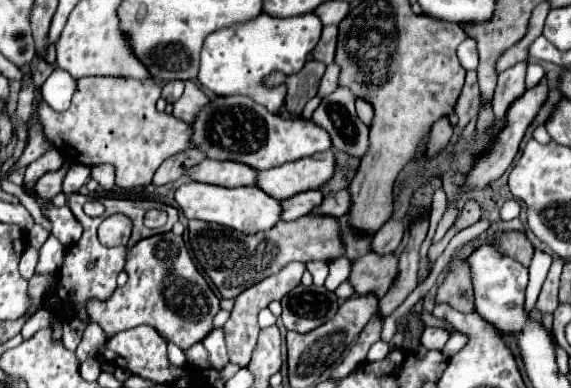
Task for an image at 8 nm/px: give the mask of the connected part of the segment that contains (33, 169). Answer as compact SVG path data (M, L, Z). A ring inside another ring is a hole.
M49 149L49 151L45 151L39 159L35 159L33 163L29 163L27 165L27 173L25 173L25 189L27 189L27 193L29 195L33 195L33 185L35 185L35 181L43 175L43 173L47 173L47 171L53 171L53 169L59 169L63 165L63 157L59 155L59 151L57 149Z

